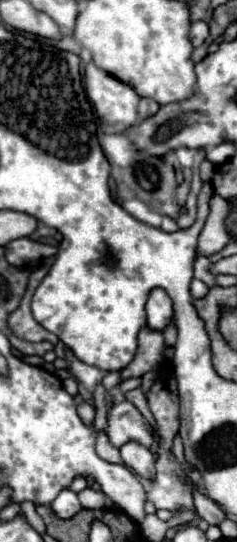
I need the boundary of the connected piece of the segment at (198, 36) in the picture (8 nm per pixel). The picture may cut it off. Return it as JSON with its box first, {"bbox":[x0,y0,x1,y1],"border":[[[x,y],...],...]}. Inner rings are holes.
{"bbox":[190,21,208,47],"border":[[[194,21],[190,27],[190,43],[194,47],[200,47],[208,39],[208,23],[206,21]]]}

